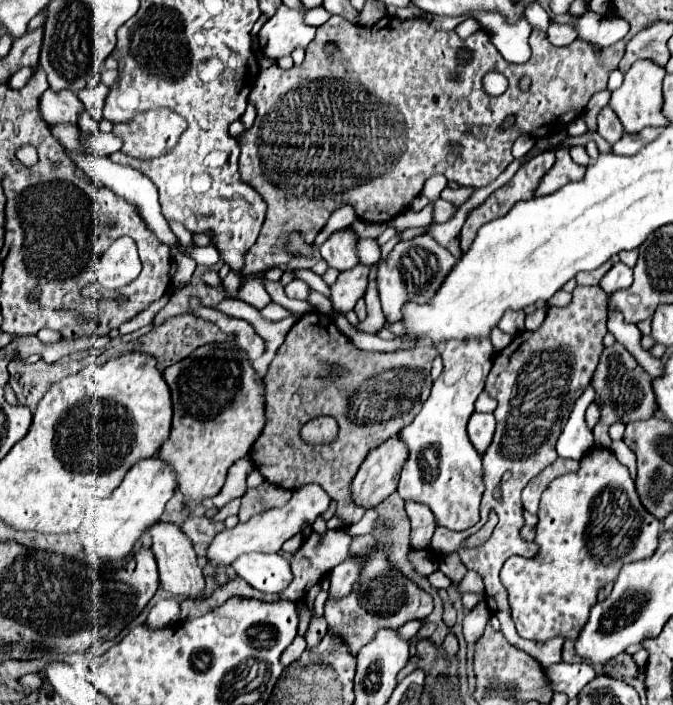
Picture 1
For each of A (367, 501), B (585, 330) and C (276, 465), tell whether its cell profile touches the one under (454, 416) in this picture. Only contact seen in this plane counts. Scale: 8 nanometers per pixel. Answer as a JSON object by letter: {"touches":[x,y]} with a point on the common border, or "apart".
{"A":{"touches":[404,461]},"B":{"touches":[465,528]},"C":{"touches":[420,409]}}

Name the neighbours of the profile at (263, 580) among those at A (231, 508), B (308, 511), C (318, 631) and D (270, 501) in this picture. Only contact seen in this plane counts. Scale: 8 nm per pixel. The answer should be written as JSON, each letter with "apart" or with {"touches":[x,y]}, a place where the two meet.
{"A":"apart","B":{"touches":[253,552]},"C":"apart","D":"apart"}

